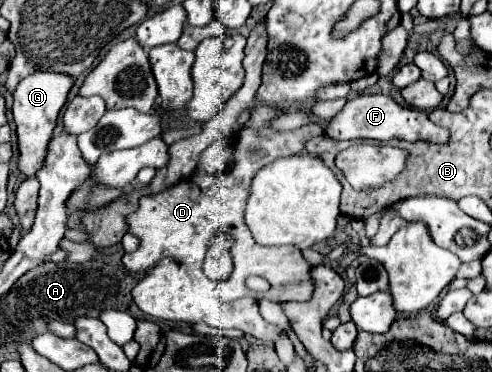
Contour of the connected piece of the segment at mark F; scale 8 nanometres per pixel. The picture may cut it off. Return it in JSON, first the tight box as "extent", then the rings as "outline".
{"extent":[325,95,449,143],"outline":[[[355,95],[331,119],[325,133],[331,139],[377,139],[377,141],[401,139],[401,141],[427,141],[427,143],[449,141],[449,129],[431,123],[427,111],[415,107],[401,107],[387,95]]]}

